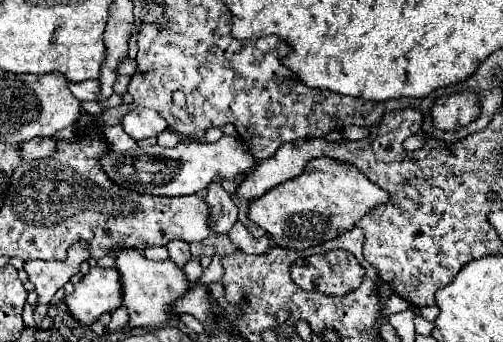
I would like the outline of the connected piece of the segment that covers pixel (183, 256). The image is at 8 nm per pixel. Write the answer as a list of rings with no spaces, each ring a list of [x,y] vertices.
[[[171,240],[167,244],[167,250],[169,250],[169,260],[173,260],[179,268],[183,268],[189,262],[189,258],[191,258],[189,244],[183,242],[183,240]]]

